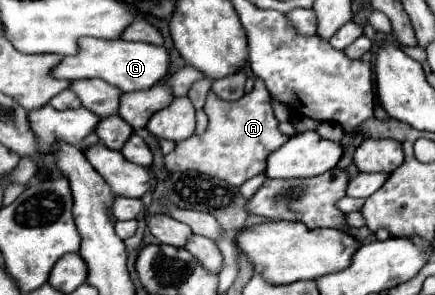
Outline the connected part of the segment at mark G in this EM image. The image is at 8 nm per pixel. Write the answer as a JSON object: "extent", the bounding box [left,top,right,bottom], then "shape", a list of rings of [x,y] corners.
{"extent":[52,37,170,91],"shape":[[[84,37],[80,39],[80,51],[78,55],[64,57],[64,61],[54,67],[52,75],[62,75],[62,79],[74,81],[76,79],[104,79],[110,85],[124,89],[126,91],[140,91],[140,89],[150,89],[156,83],[164,81],[170,69],[170,55],[164,47],[150,45],[150,43],[128,43],[124,39],[114,39],[114,41],[104,41],[104,39],[94,39],[94,37]]]}

